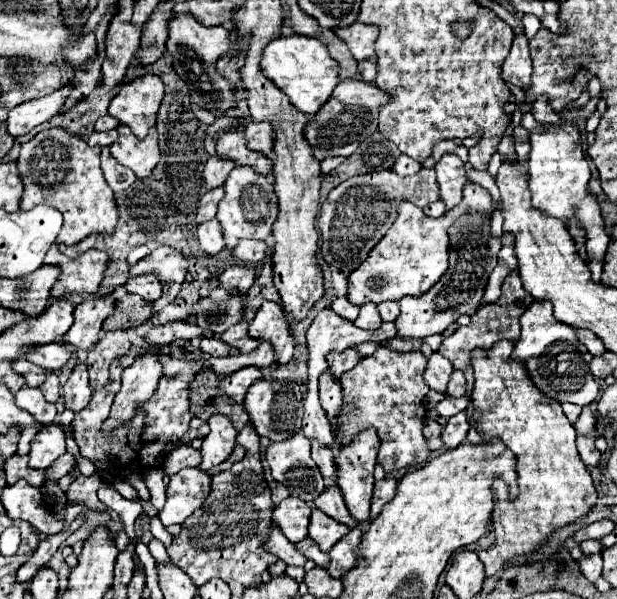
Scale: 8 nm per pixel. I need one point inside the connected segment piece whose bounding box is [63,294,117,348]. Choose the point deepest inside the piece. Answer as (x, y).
(89, 315)

